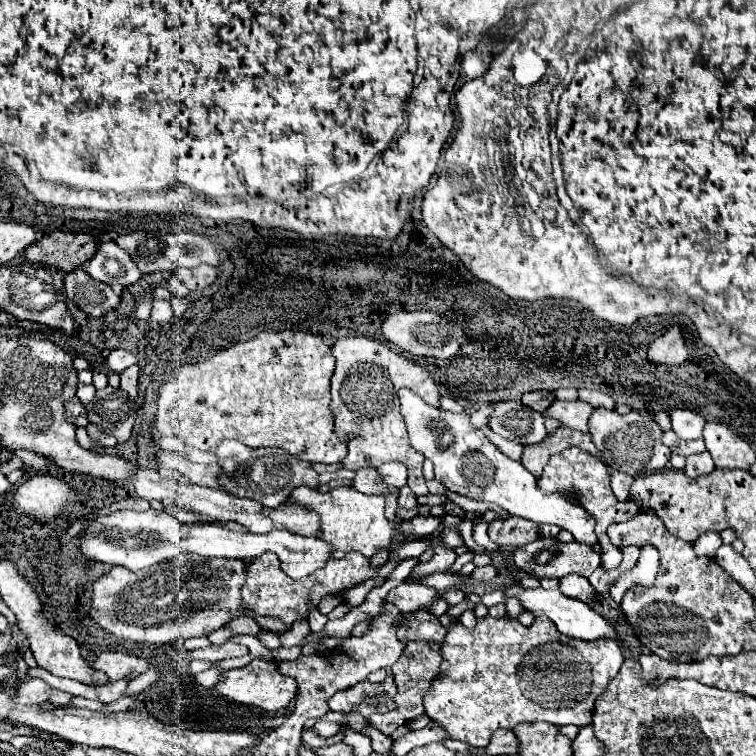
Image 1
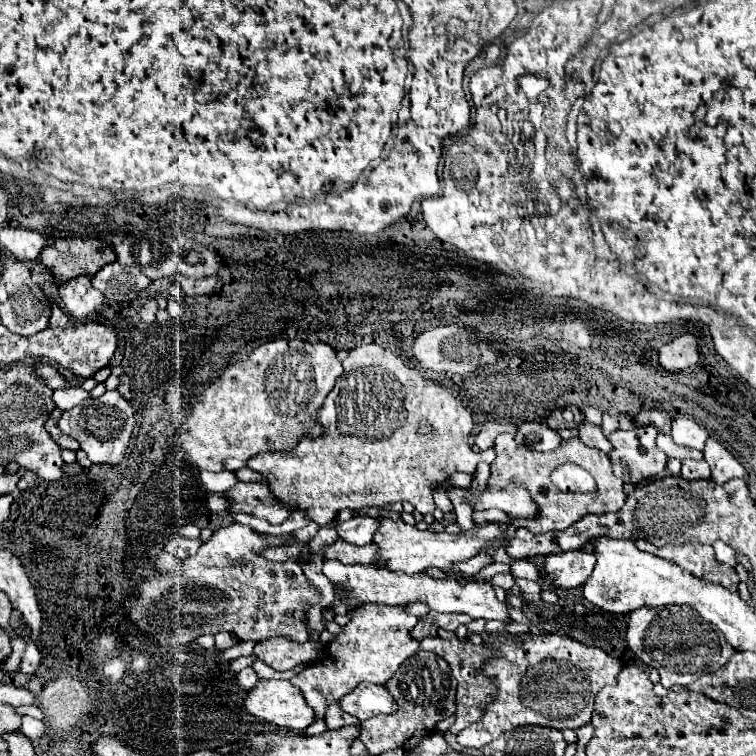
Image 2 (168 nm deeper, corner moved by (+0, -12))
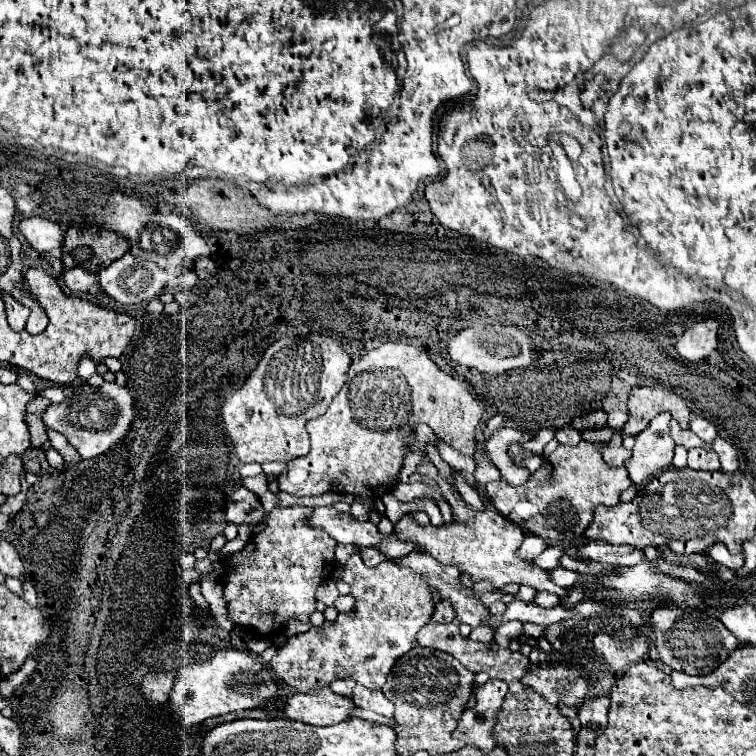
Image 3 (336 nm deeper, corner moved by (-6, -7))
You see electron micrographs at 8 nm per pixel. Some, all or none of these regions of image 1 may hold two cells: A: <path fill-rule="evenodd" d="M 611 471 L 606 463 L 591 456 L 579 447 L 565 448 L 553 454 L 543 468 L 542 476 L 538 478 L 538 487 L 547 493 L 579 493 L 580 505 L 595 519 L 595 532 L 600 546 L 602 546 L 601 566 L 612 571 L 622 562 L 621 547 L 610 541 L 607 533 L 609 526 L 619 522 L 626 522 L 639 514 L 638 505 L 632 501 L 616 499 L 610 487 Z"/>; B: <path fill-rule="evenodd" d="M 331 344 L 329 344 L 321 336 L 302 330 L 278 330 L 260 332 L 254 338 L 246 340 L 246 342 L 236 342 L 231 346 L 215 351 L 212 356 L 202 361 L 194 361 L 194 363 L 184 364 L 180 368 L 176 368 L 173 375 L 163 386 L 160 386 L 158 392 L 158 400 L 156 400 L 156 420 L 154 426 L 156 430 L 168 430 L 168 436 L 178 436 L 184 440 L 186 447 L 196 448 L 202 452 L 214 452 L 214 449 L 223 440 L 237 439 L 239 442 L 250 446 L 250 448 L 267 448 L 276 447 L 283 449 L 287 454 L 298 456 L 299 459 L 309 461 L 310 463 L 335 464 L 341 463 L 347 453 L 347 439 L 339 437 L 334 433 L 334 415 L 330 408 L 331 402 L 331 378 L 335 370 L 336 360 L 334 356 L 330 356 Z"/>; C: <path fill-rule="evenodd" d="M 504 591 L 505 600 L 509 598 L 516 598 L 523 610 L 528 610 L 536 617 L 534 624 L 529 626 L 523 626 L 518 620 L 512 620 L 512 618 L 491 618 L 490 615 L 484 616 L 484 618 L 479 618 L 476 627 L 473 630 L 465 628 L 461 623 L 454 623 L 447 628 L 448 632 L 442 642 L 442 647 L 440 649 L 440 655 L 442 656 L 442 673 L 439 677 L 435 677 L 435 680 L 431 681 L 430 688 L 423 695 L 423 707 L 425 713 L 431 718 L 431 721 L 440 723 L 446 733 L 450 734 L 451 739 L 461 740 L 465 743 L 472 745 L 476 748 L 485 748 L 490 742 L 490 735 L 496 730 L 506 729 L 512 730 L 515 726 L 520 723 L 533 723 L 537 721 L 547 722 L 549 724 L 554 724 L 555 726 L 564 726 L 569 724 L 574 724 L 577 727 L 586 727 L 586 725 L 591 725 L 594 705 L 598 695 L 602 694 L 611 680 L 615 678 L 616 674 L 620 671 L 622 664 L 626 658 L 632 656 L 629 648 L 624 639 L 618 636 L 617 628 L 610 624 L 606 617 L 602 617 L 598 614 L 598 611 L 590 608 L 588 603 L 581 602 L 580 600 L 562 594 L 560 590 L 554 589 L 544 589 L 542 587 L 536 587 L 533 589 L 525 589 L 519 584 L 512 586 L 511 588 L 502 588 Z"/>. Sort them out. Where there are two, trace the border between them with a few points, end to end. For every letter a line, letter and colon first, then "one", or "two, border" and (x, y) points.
A: one
B: one
C: two, border (536, 617), (548, 618), (560, 631), (574, 637), (614, 639), (625, 658)

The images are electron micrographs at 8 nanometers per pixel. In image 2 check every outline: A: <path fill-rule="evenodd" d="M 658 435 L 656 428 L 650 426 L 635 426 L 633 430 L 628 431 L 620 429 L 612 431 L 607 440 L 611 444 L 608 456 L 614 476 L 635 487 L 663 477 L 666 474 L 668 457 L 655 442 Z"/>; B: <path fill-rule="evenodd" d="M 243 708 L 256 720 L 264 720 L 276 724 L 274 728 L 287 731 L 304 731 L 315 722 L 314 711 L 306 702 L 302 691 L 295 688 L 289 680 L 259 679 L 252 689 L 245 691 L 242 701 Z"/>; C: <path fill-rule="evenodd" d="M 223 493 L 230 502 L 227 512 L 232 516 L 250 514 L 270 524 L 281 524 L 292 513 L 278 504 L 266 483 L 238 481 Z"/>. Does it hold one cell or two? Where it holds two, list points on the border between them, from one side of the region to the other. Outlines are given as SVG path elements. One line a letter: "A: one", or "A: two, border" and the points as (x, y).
A: one
B: one
C: one

